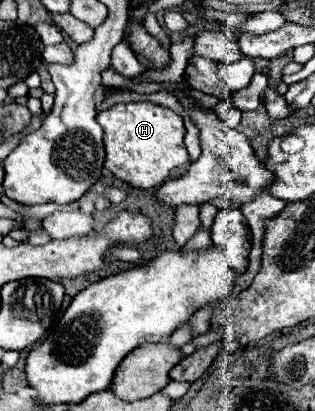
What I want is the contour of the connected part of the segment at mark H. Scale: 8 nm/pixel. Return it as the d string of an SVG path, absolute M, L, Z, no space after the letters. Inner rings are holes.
M148 101L138 103L118 103L96 115L96 121L104 129L106 161L104 167L114 173L114 177L140 189L158 189L172 169L188 161L188 151L184 147L186 127L180 115L168 107L160 107Z

